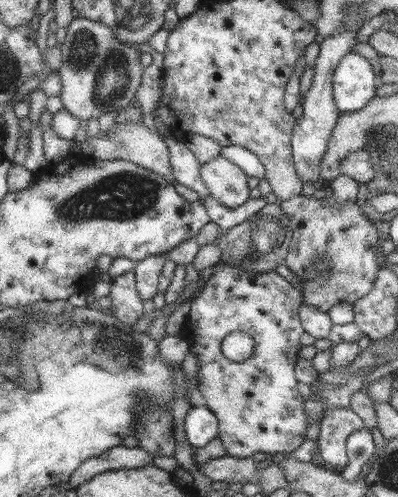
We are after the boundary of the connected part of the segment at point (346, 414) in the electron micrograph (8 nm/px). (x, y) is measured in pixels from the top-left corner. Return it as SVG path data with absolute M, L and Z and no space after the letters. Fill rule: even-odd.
M351 408L325 410L320 420L318 443L320 459L332 467L347 465L346 439L354 431L365 427L364 421Z

